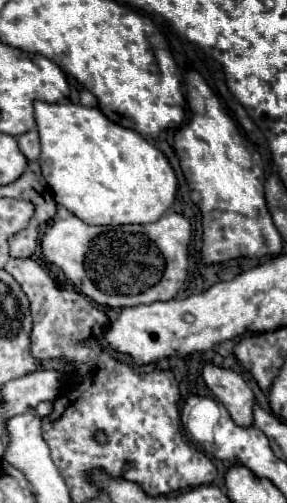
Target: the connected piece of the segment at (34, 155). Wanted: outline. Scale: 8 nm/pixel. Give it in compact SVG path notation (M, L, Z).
M35 129L19 135L19 137L17 137L17 143L19 143L21 153L23 153L29 161L37 161L37 159L39 159L39 135L37 135Z

